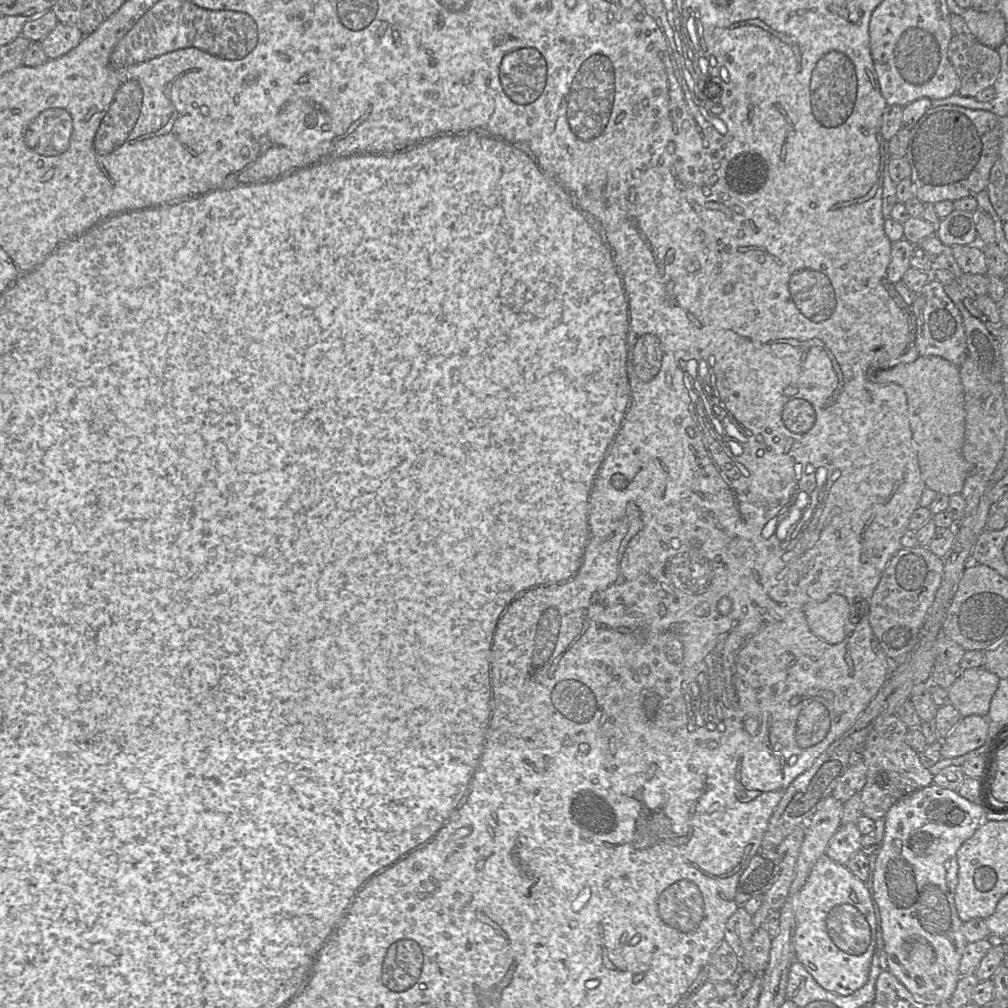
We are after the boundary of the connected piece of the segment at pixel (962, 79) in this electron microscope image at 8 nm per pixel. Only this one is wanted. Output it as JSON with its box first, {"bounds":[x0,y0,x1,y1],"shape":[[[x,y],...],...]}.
{"bounds":[948,13,1001,97],"shape":[[[950,13],[952,39],[948,47],[948,57],[959,77],[958,94],[976,97],[982,90],[994,85],[1001,67],[998,50],[980,43],[968,28],[962,16]]]}

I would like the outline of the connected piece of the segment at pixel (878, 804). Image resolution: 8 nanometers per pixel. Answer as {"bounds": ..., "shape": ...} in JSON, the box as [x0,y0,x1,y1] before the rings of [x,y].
{"bounds":[861,715,934,820],"shape":[[[896,715],[879,718],[865,740],[864,764],[867,767],[866,784],[861,791],[863,815],[878,820],[903,797],[933,784],[934,776],[921,763],[919,754],[906,742],[909,728]]]}

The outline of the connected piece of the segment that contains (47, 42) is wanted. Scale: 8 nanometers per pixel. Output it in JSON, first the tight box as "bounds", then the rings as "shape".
{"bounds":[39,22,83,59],"shape":[[[58,22],[39,43],[48,59],[56,59],[78,46],[83,37],[77,25]]]}

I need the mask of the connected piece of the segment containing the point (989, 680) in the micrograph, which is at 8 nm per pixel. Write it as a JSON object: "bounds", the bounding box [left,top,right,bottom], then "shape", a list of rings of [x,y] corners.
{"bounds":[947,667,1000,717],"shape":[[[985,667],[962,671],[960,677],[947,689],[949,702],[963,717],[987,716],[1000,678]]]}

